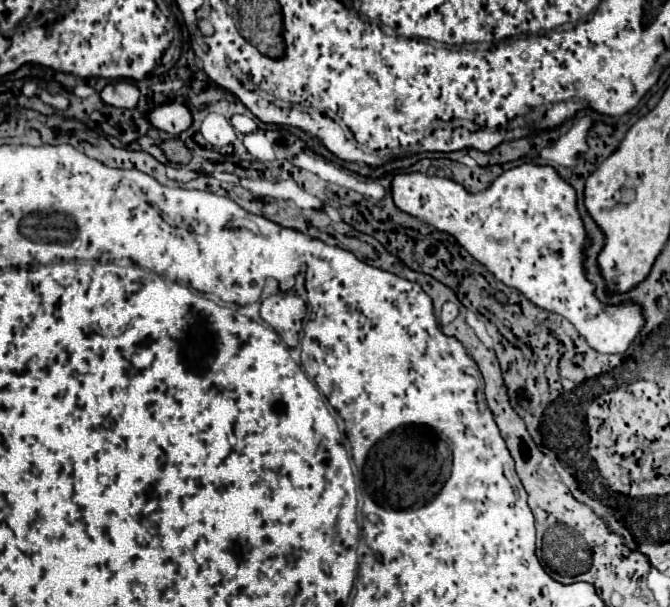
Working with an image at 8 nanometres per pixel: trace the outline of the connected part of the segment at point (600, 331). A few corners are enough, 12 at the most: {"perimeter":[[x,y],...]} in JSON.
{"perimeter":[[524,163],[486,191],[396,175],[396,207],[498,281],[624,353],[638,305],[582,271],[576,191]]}

